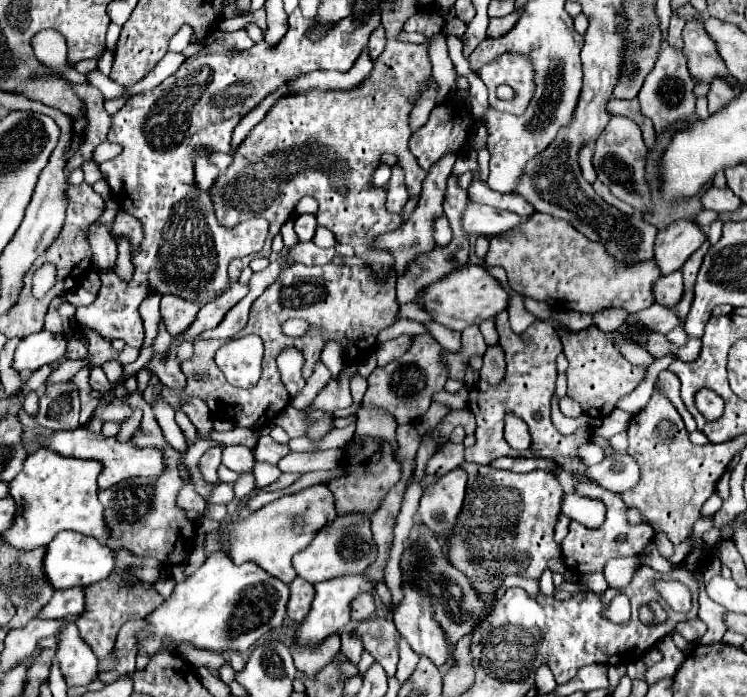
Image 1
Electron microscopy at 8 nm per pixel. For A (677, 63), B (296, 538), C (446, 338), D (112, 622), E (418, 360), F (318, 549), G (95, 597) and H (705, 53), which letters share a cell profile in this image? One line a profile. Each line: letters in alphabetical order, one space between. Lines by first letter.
A
B
C
D G
E
F
H

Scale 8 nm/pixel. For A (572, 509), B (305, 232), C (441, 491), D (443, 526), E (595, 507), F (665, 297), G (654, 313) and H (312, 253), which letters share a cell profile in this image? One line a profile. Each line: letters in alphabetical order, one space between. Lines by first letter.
A E
B
C D
F
G
H

